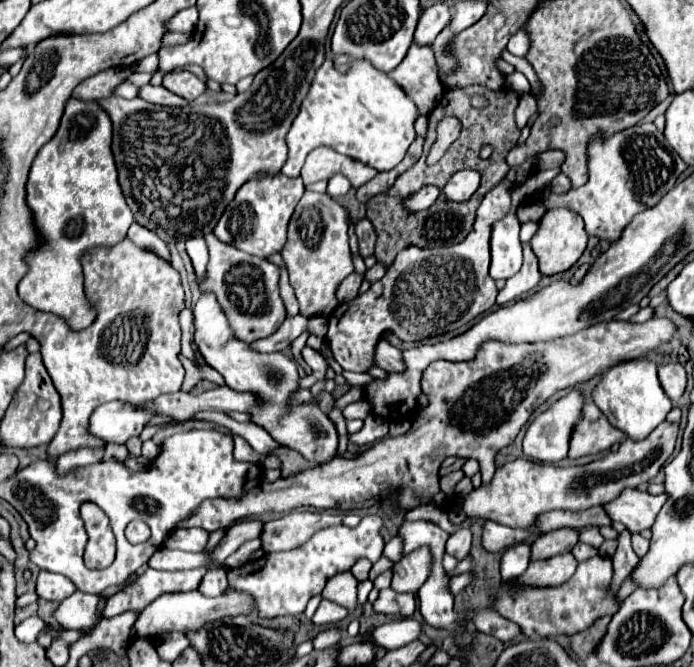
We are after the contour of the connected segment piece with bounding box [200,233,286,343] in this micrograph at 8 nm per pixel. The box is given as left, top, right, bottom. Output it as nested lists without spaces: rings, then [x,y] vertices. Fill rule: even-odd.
[[[212,233],[204,239],[210,249],[210,261],[206,279],[202,279],[200,287],[212,291],[218,297],[218,303],[222,305],[234,335],[246,343],[252,343],[274,333],[286,319],[286,309],[278,291],[280,269],[266,259],[248,255],[232,245],[218,241]]]

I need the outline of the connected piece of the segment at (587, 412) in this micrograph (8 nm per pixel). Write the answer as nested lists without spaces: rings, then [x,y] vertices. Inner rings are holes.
[[[586,403],[582,407],[578,425],[574,425],[574,433],[570,435],[568,457],[576,459],[582,455],[596,455],[604,449],[610,449],[614,443],[622,443],[624,439],[626,435],[614,429],[594,403]]]

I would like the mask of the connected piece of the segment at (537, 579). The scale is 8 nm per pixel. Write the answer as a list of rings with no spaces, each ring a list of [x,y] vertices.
[[[564,553],[558,557],[550,557],[546,561],[532,561],[526,573],[518,577],[520,585],[534,585],[534,587],[552,587],[566,583],[574,571],[578,561],[572,553]]]

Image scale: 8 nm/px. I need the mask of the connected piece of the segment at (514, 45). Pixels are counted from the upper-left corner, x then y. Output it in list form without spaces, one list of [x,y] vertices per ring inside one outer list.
[[[522,27],[522,29],[516,33],[516,37],[510,39],[510,43],[508,43],[508,51],[510,51],[512,55],[524,57],[524,55],[528,53],[528,49],[530,49],[530,39],[528,39],[524,27]]]

